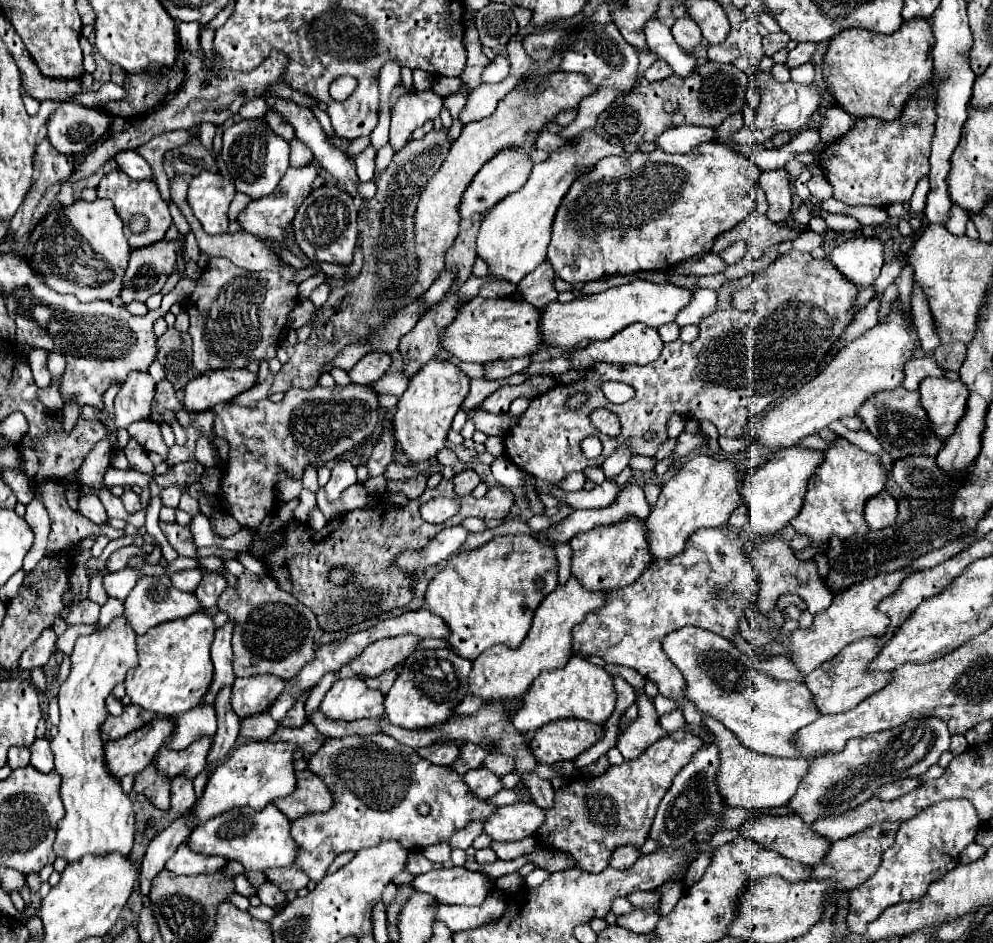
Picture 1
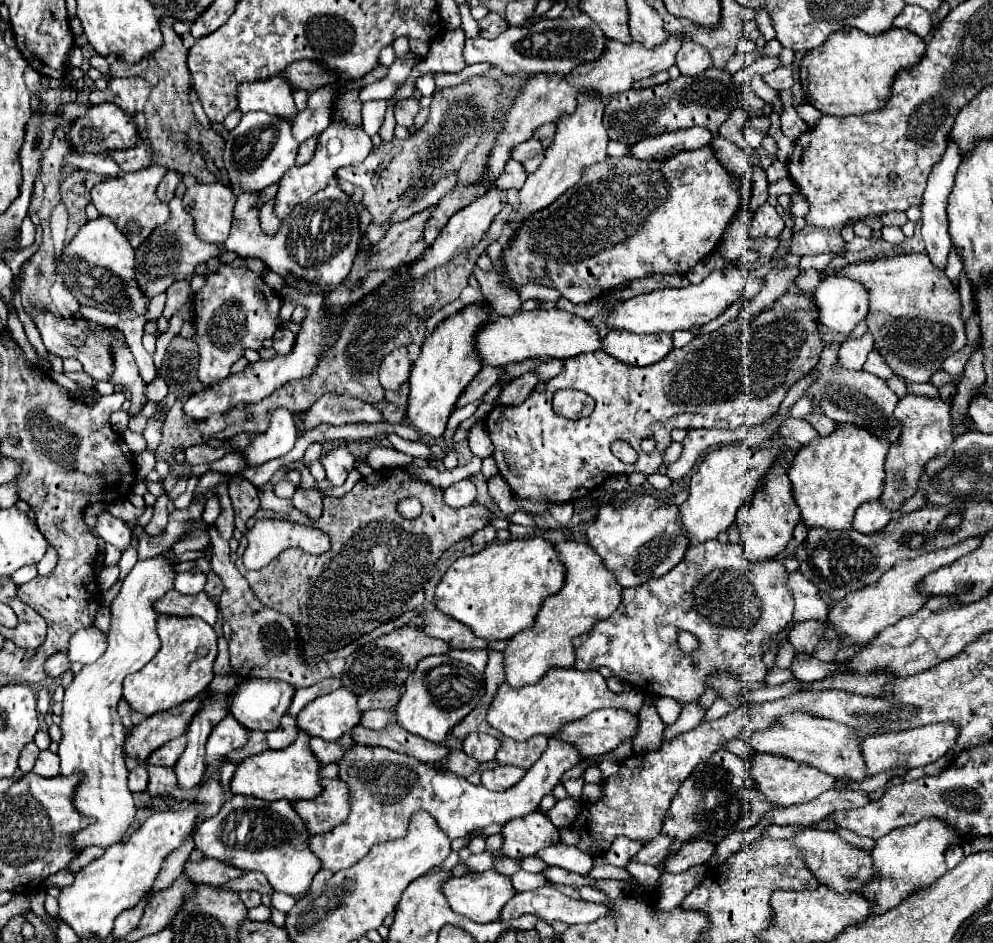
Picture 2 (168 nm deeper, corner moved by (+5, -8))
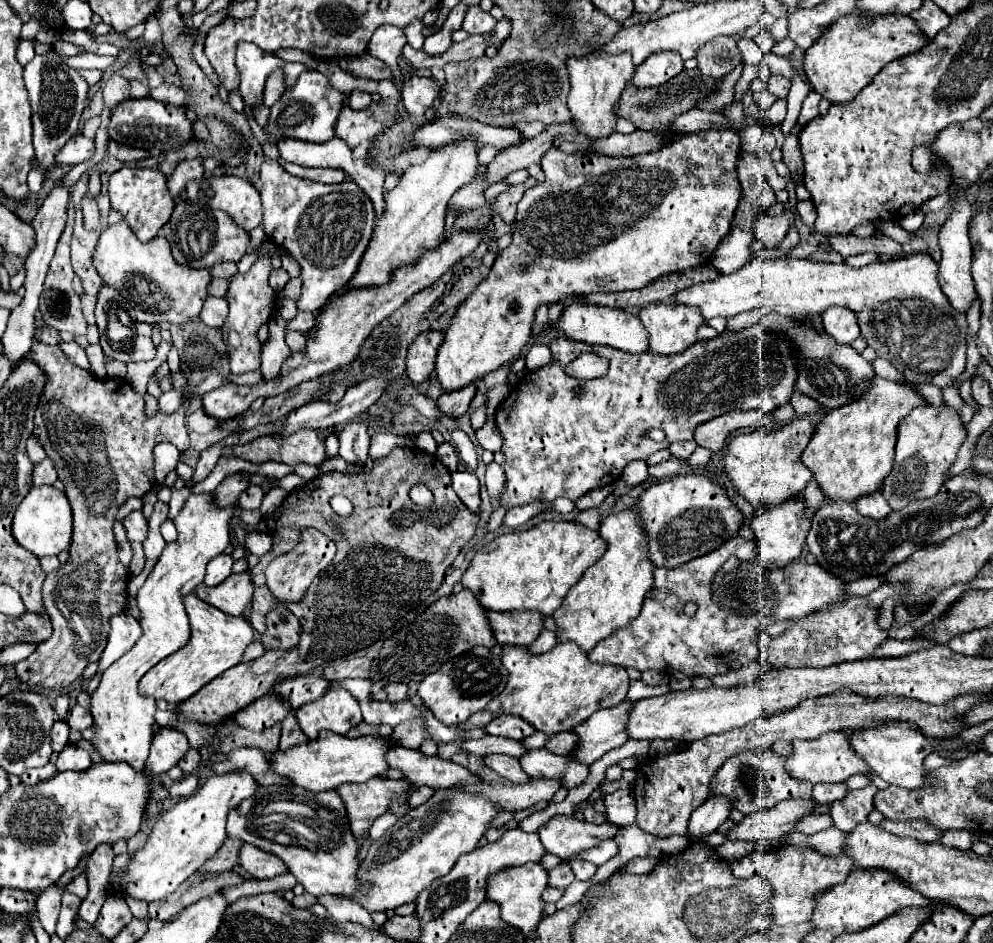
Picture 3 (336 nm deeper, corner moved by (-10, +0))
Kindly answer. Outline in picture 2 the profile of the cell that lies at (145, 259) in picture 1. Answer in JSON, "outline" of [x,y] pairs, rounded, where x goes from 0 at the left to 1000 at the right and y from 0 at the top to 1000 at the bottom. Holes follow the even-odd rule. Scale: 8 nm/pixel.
{"outline":[[[180,209],[170,213],[170,222],[172,222],[172,232],[166,239],[158,241],[150,249],[150,253],[140,264],[136,264],[138,304],[142,304],[142,309],[146,309],[146,313],[150,313],[150,317],[154,317],[160,311],[166,311],[176,298],[186,296],[186,292],[194,292],[196,283],[200,279],[210,277],[212,273],[219,273],[223,268],[223,264],[219,264],[219,260],[198,253],[196,245],[194,245],[194,230],[186,224]]]}

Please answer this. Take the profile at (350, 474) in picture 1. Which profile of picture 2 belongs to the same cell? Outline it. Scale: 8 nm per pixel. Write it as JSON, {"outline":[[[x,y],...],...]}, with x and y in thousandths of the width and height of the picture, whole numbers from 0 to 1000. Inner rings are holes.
{"outline":[[[341,472],[335,478],[331,478],[329,485],[323,491],[329,499],[329,508],[331,508],[333,516],[341,516],[341,514],[347,512],[351,499],[358,493],[358,487],[355,487],[355,483],[351,480],[351,476],[347,472]]]}

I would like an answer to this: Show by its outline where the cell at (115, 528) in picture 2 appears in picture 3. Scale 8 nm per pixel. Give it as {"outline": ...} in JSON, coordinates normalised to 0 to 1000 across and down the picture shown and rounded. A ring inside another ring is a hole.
{"outline":[[[143,542],[131,544],[131,546],[125,550],[125,559],[127,559],[127,565],[129,565],[129,572],[131,572],[131,574],[145,576],[147,567],[149,567],[149,552],[147,552],[147,548],[145,548]]]}

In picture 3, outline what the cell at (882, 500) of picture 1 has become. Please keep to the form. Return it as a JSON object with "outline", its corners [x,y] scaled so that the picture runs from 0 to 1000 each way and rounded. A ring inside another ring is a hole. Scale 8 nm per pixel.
{"outline":[[[882,521],[878,525],[870,525],[870,529],[864,529],[862,540],[866,542],[866,546],[874,546],[876,550],[890,550],[890,546],[894,546],[898,542],[886,521]]]}

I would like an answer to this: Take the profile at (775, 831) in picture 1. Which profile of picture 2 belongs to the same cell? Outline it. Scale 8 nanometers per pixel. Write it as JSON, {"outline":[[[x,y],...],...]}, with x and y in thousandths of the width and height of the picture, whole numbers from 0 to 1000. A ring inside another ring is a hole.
{"outline":[[[807,879],[803,881],[799,894],[805,898],[809,905],[809,913],[819,924],[823,934],[839,945],[861,945],[867,947],[871,934],[877,932],[879,922],[877,922],[877,907],[871,905],[869,900],[863,900],[855,894],[851,894],[841,881],[827,881],[827,879]]]}

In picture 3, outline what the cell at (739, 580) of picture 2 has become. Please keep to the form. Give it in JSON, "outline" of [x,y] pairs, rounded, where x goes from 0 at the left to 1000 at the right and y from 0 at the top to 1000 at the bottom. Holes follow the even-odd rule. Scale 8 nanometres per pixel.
{"outline":[[[739,569],[739,572],[731,574],[727,580],[723,580],[721,584],[717,584],[717,586],[713,586],[713,589],[707,589],[707,591],[703,591],[703,593],[697,593],[695,597],[689,597],[689,599],[685,599],[685,601],[679,601],[679,603],[663,601],[663,603],[659,606],[659,622],[653,627],[645,652],[642,652],[632,665],[628,665],[628,667],[616,671],[612,678],[606,678],[606,680],[592,692],[592,697],[594,697],[594,701],[598,701],[598,703],[612,703],[612,705],[624,705],[624,707],[640,707],[640,709],[645,709],[645,712],[659,709],[659,712],[673,714],[673,716],[685,714],[685,712],[689,712],[689,714],[695,716],[695,718],[701,718],[701,716],[703,716],[703,718],[717,718],[717,716],[723,716],[723,714],[733,714],[735,709],[743,709],[743,707],[747,707],[747,705],[753,705],[753,703],[763,701],[761,673],[763,673],[763,663],[769,661],[769,654],[771,654],[771,665],[773,665],[775,661],[783,659],[783,656],[806,656],[806,654],[810,654],[810,652],[814,652],[814,650],[820,650],[820,648],[832,644],[832,642],[844,639],[844,637],[848,635],[850,627],[852,627],[852,618],[850,618],[848,614],[842,614],[842,610],[838,610],[838,608],[826,603],[824,599],[812,597],[808,591],[800,593],[796,601],[785,603],[785,606],[767,603],[767,601],[763,599],[763,593],[761,593],[761,578],[759,578],[759,574],[751,574],[751,572],[747,572],[747,569]],[[695,637],[701,642],[701,650],[699,650],[697,654],[689,650],[689,642],[695,639]]]}

